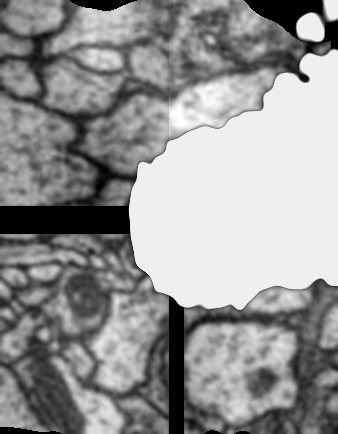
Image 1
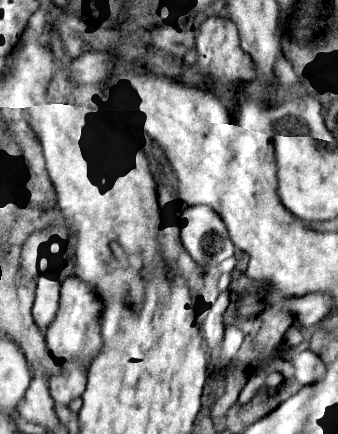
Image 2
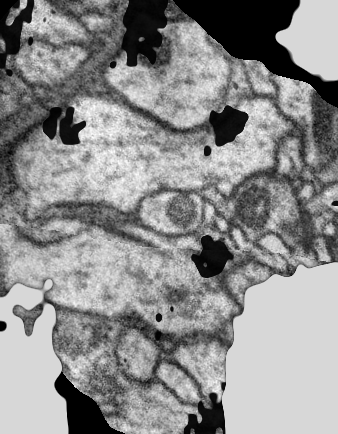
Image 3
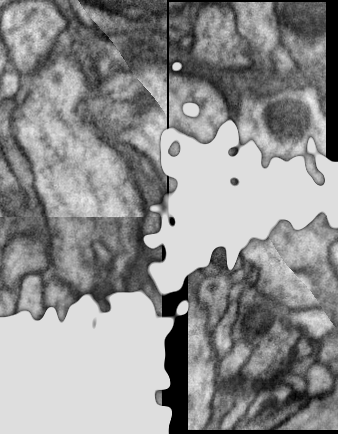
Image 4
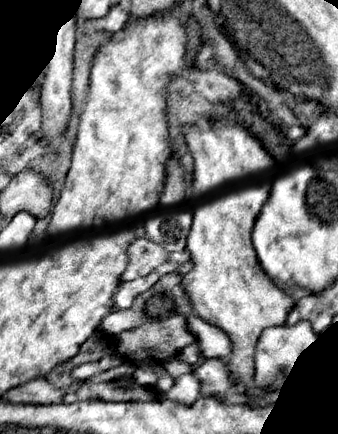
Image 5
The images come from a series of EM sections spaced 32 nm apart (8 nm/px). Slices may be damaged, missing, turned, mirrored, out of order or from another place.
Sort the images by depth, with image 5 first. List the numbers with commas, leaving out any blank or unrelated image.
5, 4, 2, 3, 1

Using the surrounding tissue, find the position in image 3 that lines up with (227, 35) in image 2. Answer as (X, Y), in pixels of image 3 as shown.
(39, 51)

